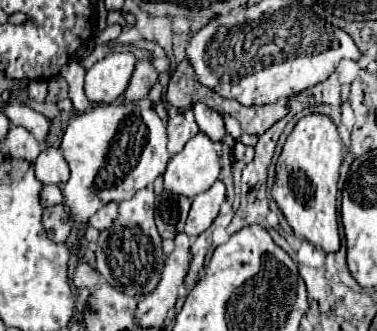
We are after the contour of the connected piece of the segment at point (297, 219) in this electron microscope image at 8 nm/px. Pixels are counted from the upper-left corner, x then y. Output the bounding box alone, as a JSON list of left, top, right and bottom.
[272,114,344,254]

